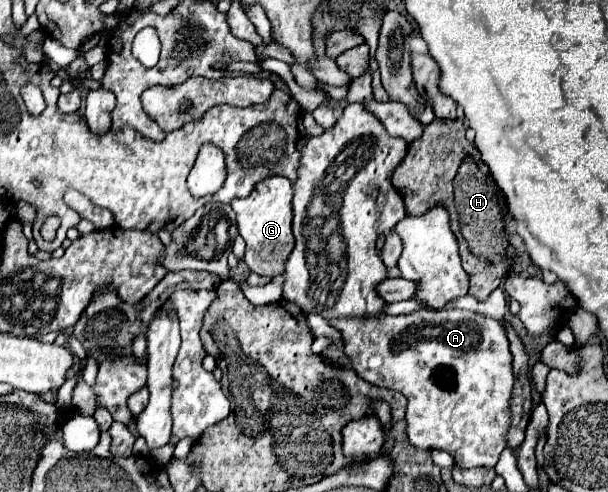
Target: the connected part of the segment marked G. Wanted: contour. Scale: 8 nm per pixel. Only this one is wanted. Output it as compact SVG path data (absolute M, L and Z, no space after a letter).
M268 177L256 185L250 197L234 199L230 205L236 213L238 231L246 241L244 261L258 275L278 277L284 273L284 265L294 249L292 235L292 199L294 189L286 177Z

